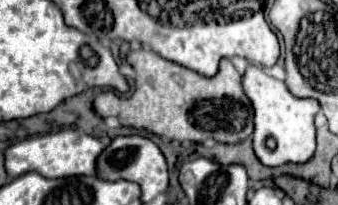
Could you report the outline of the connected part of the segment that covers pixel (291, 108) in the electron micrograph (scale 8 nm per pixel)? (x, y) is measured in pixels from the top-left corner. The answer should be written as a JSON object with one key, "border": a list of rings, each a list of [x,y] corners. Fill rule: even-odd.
{"border":[[[250,65],[244,75],[244,91],[254,107],[254,151],[260,163],[268,167],[278,167],[284,163],[308,163],[316,151],[316,127],[314,115],[320,111],[320,103],[316,99],[298,99],[288,87],[266,75],[260,67]],[[272,137],[276,141],[276,149],[268,149],[266,141]]]}

